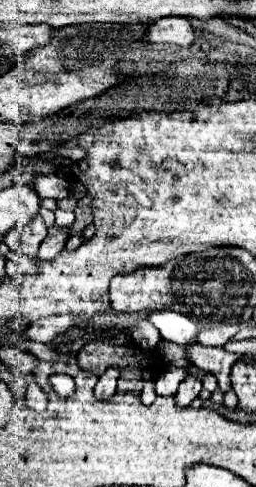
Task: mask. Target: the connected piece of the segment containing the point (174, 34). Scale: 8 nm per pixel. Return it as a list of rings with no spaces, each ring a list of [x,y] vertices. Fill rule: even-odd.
[[[163,17],[149,25],[147,41],[149,43],[175,43],[175,45],[191,45],[195,39],[195,31],[187,17]]]

